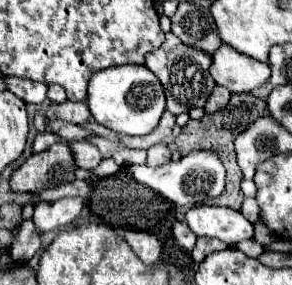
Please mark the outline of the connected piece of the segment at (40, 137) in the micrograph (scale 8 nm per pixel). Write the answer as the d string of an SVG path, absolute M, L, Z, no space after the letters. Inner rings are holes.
M41 132L41 134L37 134L37 138L35 138L35 142L33 142L33 152L37 154L37 152L41 152L41 150L47 150L51 144L55 144L55 142L65 142L61 136L57 136L57 134L53 134L53 132Z

